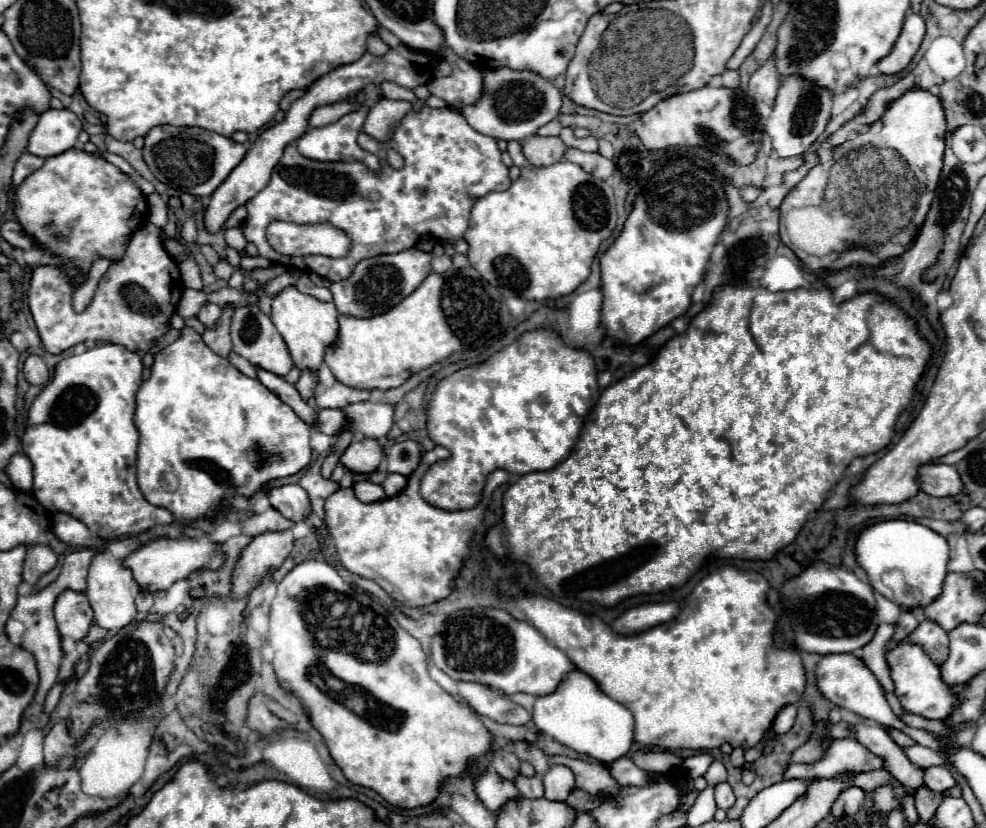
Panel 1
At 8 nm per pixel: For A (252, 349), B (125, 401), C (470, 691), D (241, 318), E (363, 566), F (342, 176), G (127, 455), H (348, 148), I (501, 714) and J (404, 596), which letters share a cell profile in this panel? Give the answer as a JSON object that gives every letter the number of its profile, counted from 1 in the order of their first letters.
{"A":1,"B":2,"C":3,"D":1,"E":4,"F":5,"G":2,"H":6,"I":3,"J":4}

